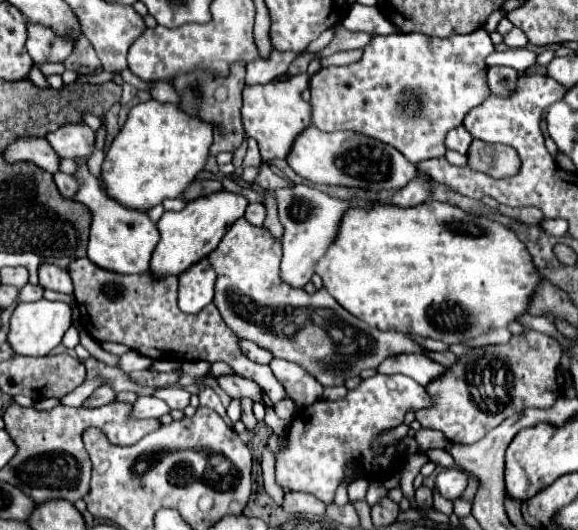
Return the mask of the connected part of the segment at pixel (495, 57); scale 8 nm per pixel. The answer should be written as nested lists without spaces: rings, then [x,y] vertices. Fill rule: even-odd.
[[[507,49],[503,53],[495,51],[487,57],[487,65],[493,67],[493,65],[513,65],[519,73],[523,73],[527,67],[535,65],[537,63],[537,53],[529,51],[529,49]]]

